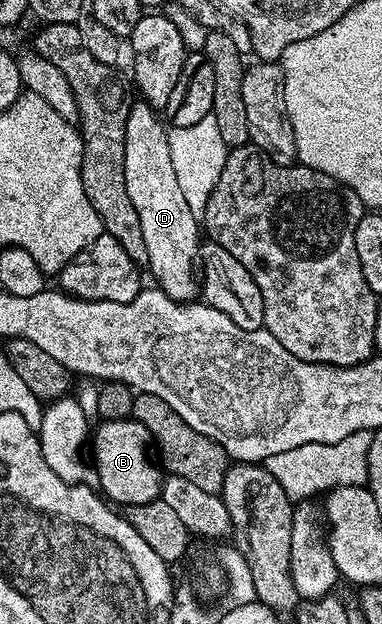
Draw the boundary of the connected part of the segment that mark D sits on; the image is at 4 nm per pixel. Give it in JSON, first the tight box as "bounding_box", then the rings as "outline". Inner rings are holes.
{"bounding_box":[125,99,201,303],"outline":[[[139,99],[129,111],[129,123],[125,125],[125,188],[129,190],[129,199],[137,207],[141,218],[141,232],[145,234],[145,251],[147,252],[146,268],[155,276],[154,284],[169,295],[174,301],[191,303],[197,297],[197,277],[191,274],[191,268],[197,265],[200,256],[201,221],[189,211],[185,203],[185,194],[181,192],[181,183],[177,183],[177,171],[173,171],[173,155],[169,155],[169,129],[160,114],[146,101]]]}

